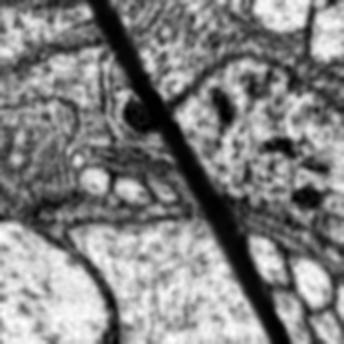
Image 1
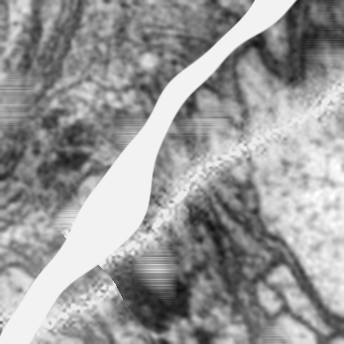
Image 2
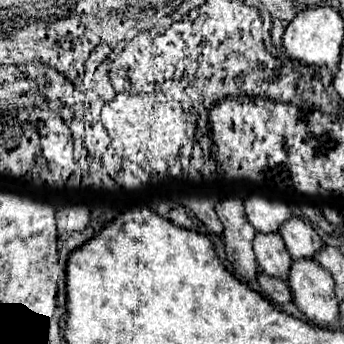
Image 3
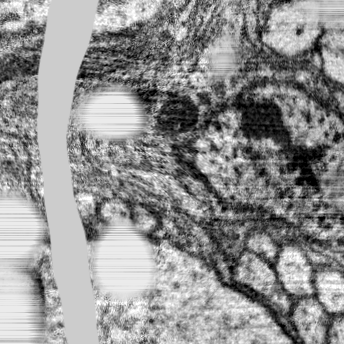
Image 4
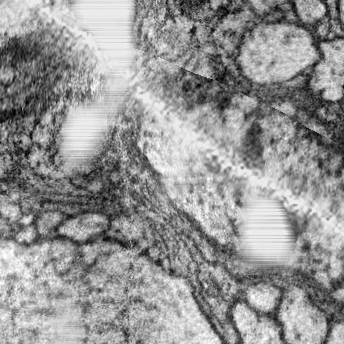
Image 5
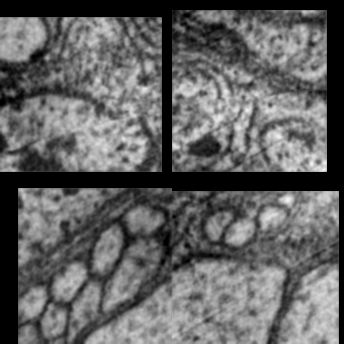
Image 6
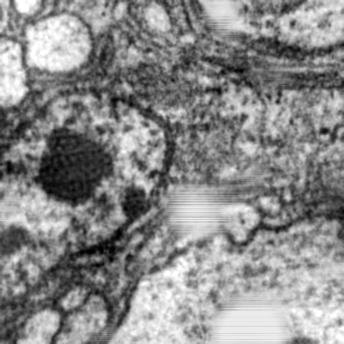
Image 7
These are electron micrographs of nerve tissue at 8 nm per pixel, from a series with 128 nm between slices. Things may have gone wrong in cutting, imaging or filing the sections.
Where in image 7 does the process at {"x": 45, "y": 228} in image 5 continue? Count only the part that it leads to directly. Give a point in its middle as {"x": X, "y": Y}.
{"x": 271, "y": 204}

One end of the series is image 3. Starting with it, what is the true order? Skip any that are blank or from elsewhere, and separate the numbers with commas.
3, 6, 1, 4, 2, 7, 5

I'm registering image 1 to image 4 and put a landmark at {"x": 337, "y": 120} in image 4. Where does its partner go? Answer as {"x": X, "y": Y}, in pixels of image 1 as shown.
{"x": 303, "y": 101}

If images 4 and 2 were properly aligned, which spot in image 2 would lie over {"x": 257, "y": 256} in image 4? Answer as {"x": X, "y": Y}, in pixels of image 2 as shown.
{"x": 256, "y": 276}

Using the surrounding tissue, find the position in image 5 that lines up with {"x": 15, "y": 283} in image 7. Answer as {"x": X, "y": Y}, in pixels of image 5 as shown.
{"x": 304, "y": 247}

